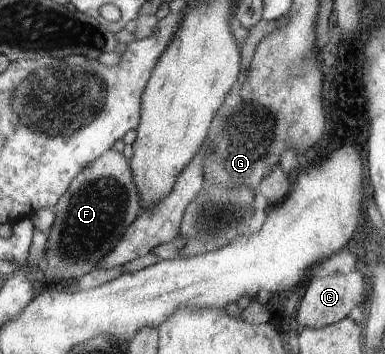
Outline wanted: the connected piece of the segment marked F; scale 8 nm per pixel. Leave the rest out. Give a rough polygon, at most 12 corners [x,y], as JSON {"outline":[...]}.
{"outline":[[127,157],[87,164],[55,208],[45,277],[81,279],[143,210]]}

